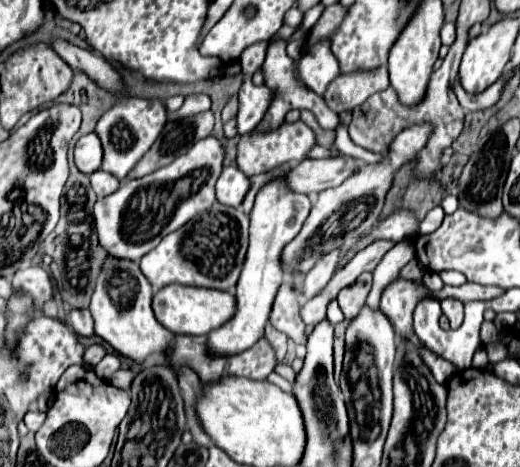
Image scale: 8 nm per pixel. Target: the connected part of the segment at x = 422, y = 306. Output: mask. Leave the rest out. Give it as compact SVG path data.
M434 299L420 301L414 311L414 335L420 343L440 355L442 359L454 363L458 369L468 369L476 349L482 345L480 333L462 333L462 331L444 331L438 325L440 303Z

